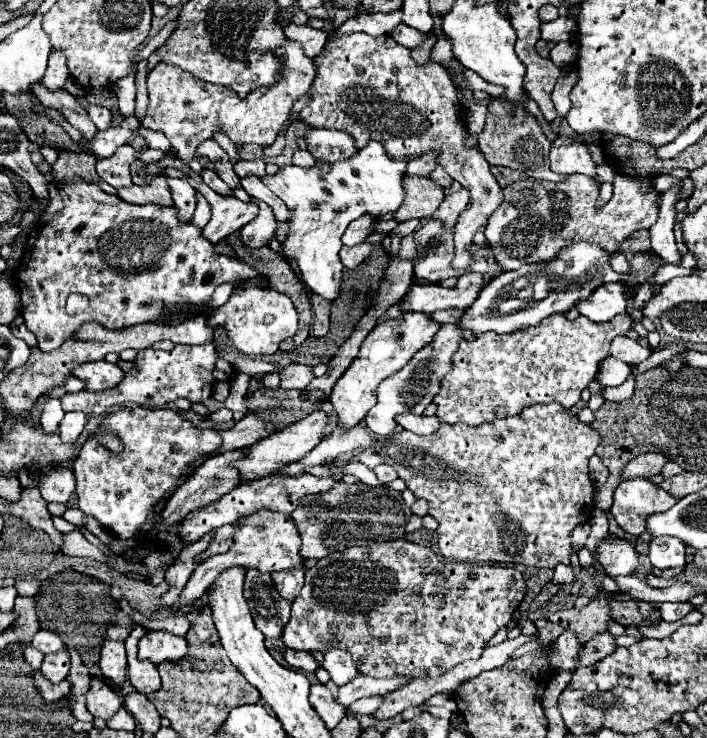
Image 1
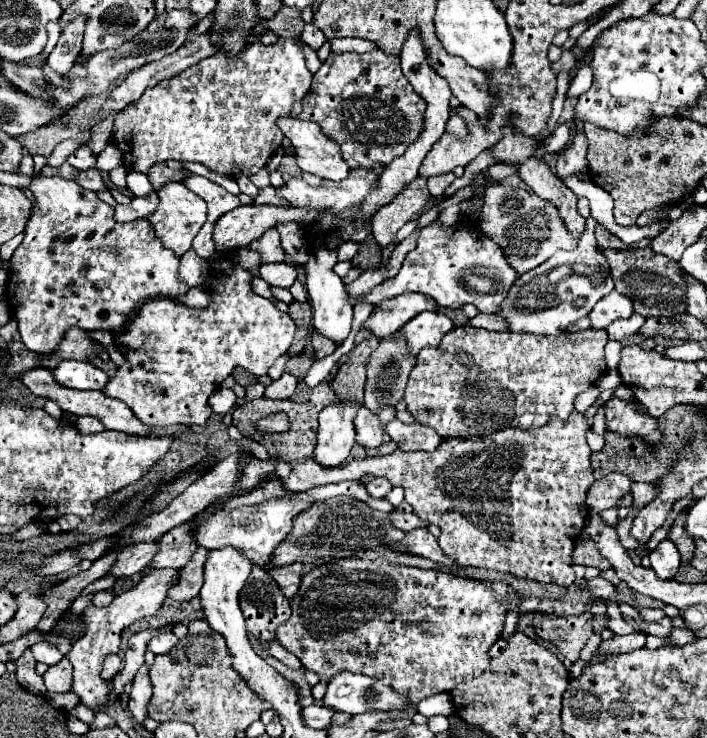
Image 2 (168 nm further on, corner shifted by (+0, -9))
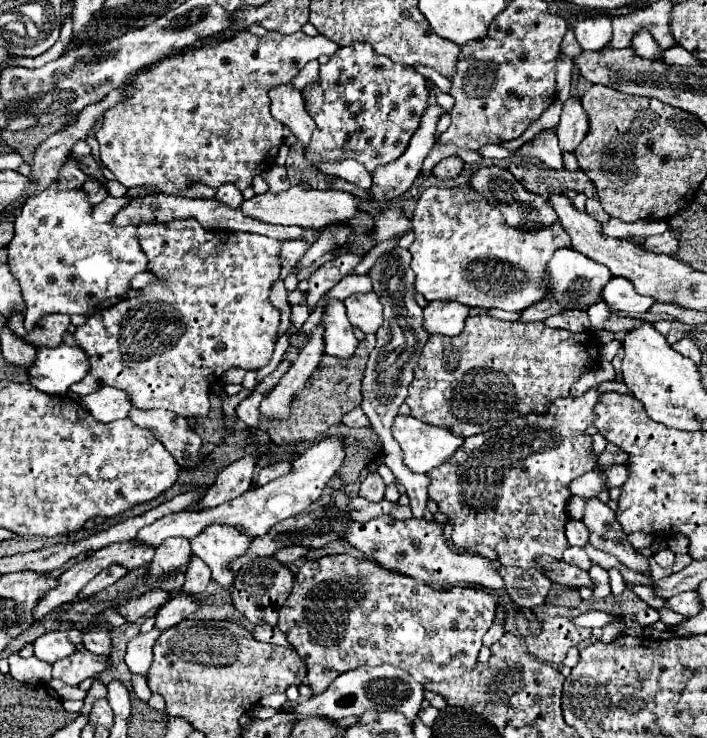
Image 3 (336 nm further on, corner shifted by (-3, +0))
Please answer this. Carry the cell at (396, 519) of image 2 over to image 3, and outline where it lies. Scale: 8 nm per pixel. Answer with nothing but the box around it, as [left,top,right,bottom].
[349,497,397,521]

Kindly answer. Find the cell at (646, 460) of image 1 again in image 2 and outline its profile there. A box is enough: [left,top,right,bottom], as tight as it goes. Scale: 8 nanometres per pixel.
[586,472,630,512]

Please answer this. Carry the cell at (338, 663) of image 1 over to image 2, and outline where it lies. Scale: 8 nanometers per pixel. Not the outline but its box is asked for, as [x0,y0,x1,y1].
[322,672,414,714]

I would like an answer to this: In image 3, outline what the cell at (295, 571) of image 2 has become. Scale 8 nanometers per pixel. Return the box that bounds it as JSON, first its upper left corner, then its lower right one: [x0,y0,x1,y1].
[275,547,305,567]

